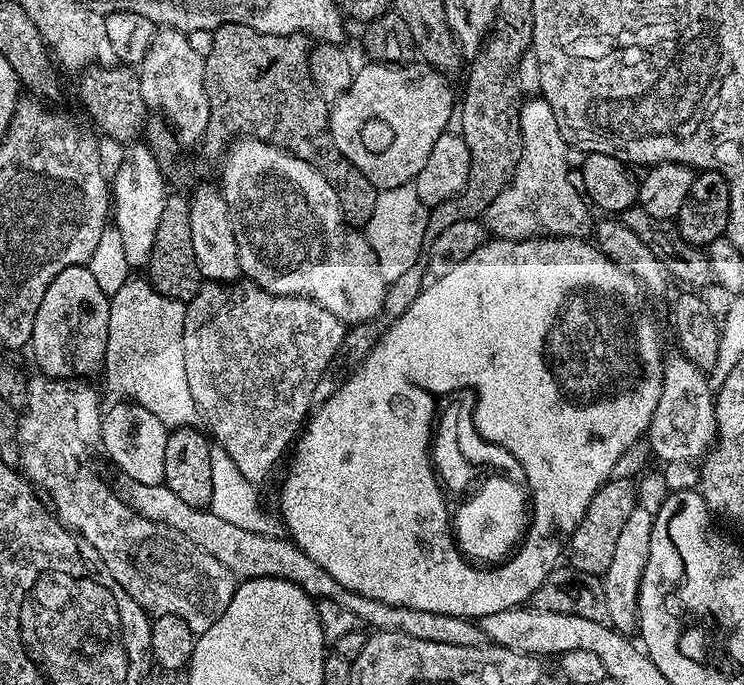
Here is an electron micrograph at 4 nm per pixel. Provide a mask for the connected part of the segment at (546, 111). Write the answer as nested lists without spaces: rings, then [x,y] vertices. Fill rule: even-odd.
[[[528,98],[520,105],[522,130],[522,158],[511,182],[486,206],[482,223],[493,237],[502,240],[527,240],[529,238],[576,238],[588,224],[588,208],[581,189],[568,175],[566,162],[569,145],[564,143],[558,130],[554,110],[543,98]]]

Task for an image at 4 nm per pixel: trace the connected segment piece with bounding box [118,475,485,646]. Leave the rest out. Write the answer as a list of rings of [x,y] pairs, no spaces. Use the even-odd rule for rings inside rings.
[[[121,475],[119,479],[118,491],[120,495],[128,501],[128,505],[132,509],[138,514],[142,514],[142,518],[150,518],[150,522],[158,522],[170,526],[170,530],[178,530],[178,534],[190,538],[190,542],[194,542],[194,546],[198,546],[198,550],[218,558],[218,562],[222,562],[222,566],[226,566],[226,570],[230,570],[233,576],[237,578],[243,578],[244,580],[257,580],[258,578],[289,580],[294,582],[294,586],[298,586],[308,596],[320,600],[329,600],[330,602],[339,602],[340,605],[346,606],[346,610],[354,610],[354,614],[358,614],[361,625],[368,627],[369,624],[369,629],[377,632],[407,634],[410,638],[422,638],[422,642],[442,642],[450,646],[478,646],[485,643],[484,631],[480,628],[479,623],[472,621],[467,616],[430,614],[430,610],[410,610],[410,606],[394,606],[390,602],[378,602],[374,598],[354,594],[354,590],[346,590],[346,586],[342,586],[342,582],[338,582],[331,574],[326,574],[326,570],[322,570],[322,566],[318,566],[318,562],[314,562],[314,558],[310,558],[310,554],[303,552],[297,544],[292,543],[291,539],[285,538],[283,535],[263,536],[262,534],[254,534],[250,530],[242,530],[238,526],[233,526],[231,522],[225,522],[222,518],[218,518],[218,514],[214,514],[208,508],[195,508],[188,505],[187,502],[182,502],[182,498],[178,498],[178,494],[174,494],[174,490],[170,490],[163,482],[158,484],[134,482],[134,478],[126,475]]]

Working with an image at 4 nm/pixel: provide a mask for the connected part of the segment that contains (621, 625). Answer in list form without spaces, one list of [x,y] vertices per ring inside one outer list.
[[[637,506],[630,510],[630,518],[622,525],[618,543],[614,549],[614,558],[606,566],[604,575],[604,593],[606,594],[606,614],[608,623],[617,632],[632,634],[637,631],[640,615],[638,614],[638,590],[642,582],[642,570],[646,568],[646,558],[650,556],[650,534],[654,530],[654,512],[650,507]]]

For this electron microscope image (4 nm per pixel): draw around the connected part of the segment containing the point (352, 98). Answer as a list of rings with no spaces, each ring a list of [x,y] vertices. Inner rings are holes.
[[[423,62],[406,64],[365,63],[365,68],[353,75],[350,86],[337,98],[331,101],[328,114],[330,134],[334,138],[334,146],[342,150],[342,154],[377,190],[411,184],[416,179],[418,170],[426,166],[426,158],[430,158],[430,150],[434,150],[434,142],[443,132],[449,131],[448,119],[454,116],[454,100],[452,104],[452,88],[448,85],[449,77],[437,72]]]

